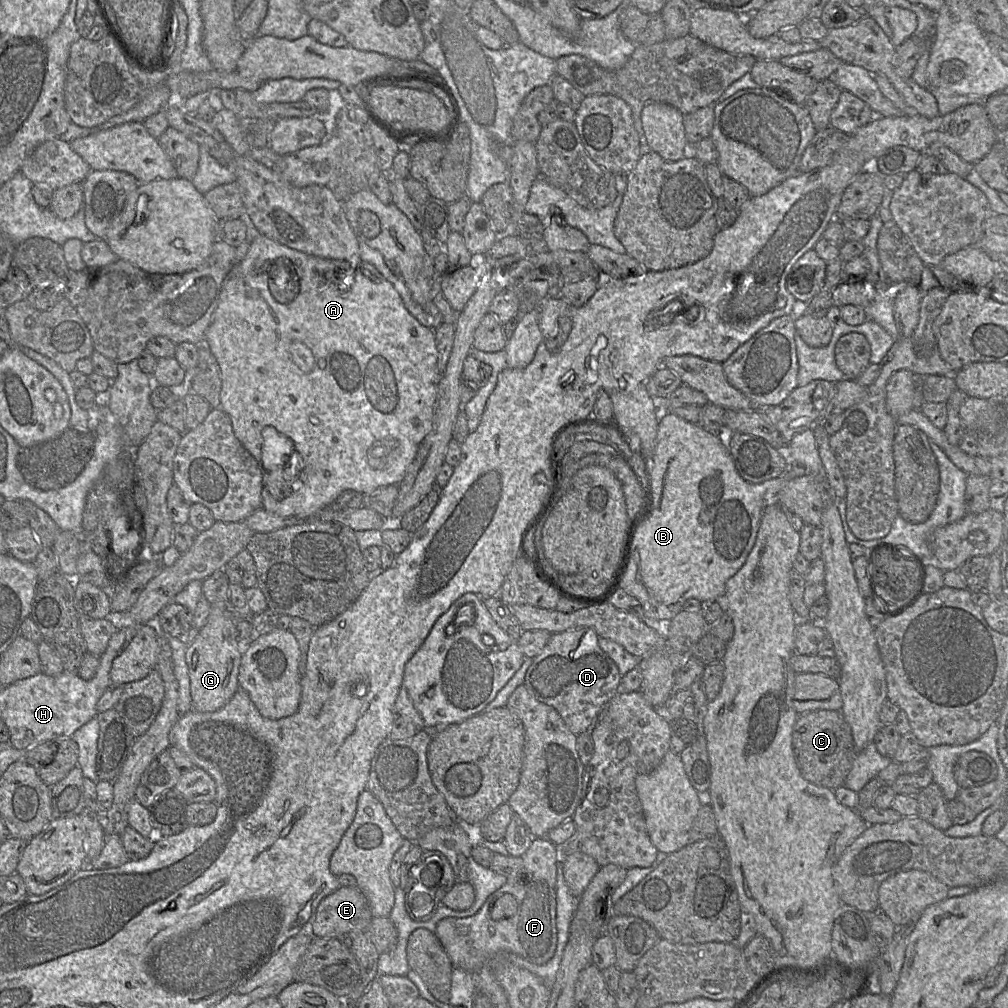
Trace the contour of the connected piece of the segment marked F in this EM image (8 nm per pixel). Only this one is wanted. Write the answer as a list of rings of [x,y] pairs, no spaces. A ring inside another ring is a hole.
[[[547,837],[534,838],[521,857],[521,865],[506,877],[504,885],[487,897],[476,914],[466,918],[447,917],[438,922],[434,933],[454,967],[475,972],[498,952],[514,953],[538,965],[545,964],[553,957],[557,946],[556,867],[557,861],[561,859],[561,856],[558,855],[558,846]],[[504,894],[511,894],[515,897],[516,912],[509,918],[493,920],[490,916],[491,906]]]

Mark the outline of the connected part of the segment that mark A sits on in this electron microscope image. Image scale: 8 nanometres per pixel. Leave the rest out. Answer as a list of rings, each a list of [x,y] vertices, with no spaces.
[[[258,235],[255,237],[249,247],[249,250],[244,257],[244,259],[233,266],[229,274],[226,276],[222,290],[220,293],[219,303],[214,311],[210,325],[205,334],[205,341],[209,346],[212,354],[217,360],[217,363],[220,368],[220,378],[221,378],[221,391],[220,391],[220,407],[231,419],[233,432],[236,438],[240,441],[240,443],[244,446],[244,448],[257,460],[257,462],[261,466],[261,451],[262,451],[262,429],[266,426],[272,426],[280,433],[287,436],[293,442],[293,453],[290,457],[290,462],[298,461],[298,464],[303,466],[303,470],[299,473],[299,479],[296,483],[291,484],[292,488],[290,488],[289,478],[287,473],[290,471],[287,469],[287,464],[284,466],[283,472],[283,485],[282,485],[282,492],[284,492],[284,497],[281,499],[277,499],[274,497],[267,488],[268,485],[268,477],[270,474],[263,470],[263,489],[261,493],[262,497],[262,508],[266,511],[271,512],[280,517],[295,517],[299,519],[307,519],[308,517],[314,515],[315,513],[327,508],[332,507],[331,504],[335,501],[335,499],[339,496],[339,494],[345,490],[353,490],[356,492],[360,492],[362,494],[369,493],[375,490],[378,487],[387,486],[387,485],[399,485],[399,483],[405,477],[405,474],[413,462],[419,445],[424,439],[424,437],[430,432],[432,429],[434,411],[436,407],[436,401],[438,396],[438,385],[442,376],[442,373],[438,369],[437,366],[437,359],[438,359],[438,351],[436,348],[436,341],[435,341],[435,334],[432,328],[424,327],[421,325],[418,320],[413,317],[409,311],[405,308],[402,298],[395,290],[393,285],[389,283],[381,273],[370,263],[368,262],[360,262],[357,267],[353,267],[348,261],[346,260],[335,260],[335,259],[326,259],[321,258],[313,255],[309,255],[298,250],[291,249],[287,246],[281,245],[269,238],[266,238],[262,235]]]

